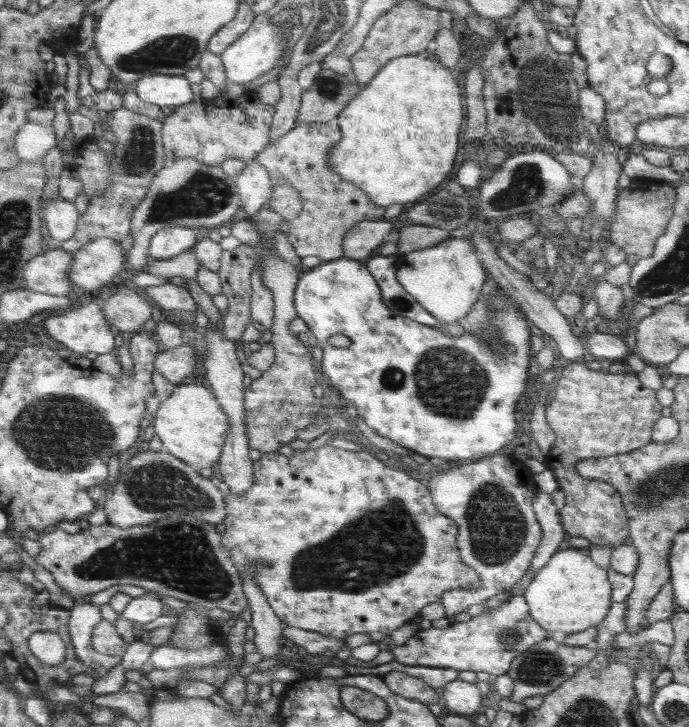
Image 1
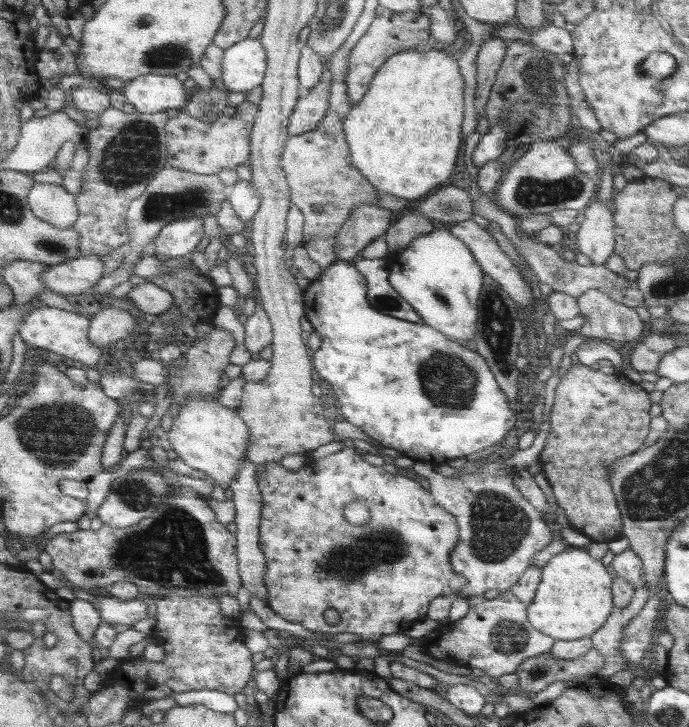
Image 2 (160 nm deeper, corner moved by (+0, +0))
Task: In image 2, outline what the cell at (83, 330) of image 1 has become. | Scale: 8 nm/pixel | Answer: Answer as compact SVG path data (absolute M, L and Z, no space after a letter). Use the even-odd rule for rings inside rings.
M41 306L33 309L19 323L18 333L26 345L40 352L49 351L68 359L79 361L86 368L103 365L104 347L96 347L89 340L89 324L91 316L84 316L56 307Z

